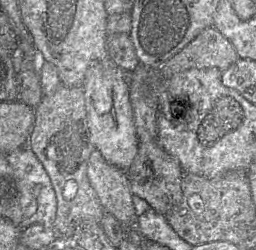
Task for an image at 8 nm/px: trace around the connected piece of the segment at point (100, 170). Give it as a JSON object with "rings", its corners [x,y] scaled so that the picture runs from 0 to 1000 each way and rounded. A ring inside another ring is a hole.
{"rings":[[[371,592],[348,628],[340,692],[410,844],[484,904],[523,904],[543,860],[523,828],[523,776],[496,688],[426,656]]]}

